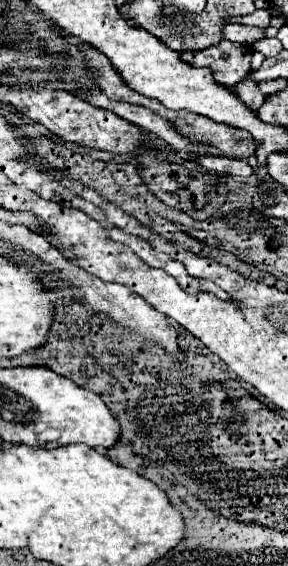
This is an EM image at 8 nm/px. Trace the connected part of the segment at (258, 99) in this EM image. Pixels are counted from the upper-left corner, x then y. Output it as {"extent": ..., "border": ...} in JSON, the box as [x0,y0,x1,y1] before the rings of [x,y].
{"extent":[234,78,264,110],"border":[[[248,78],[240,80],[240,84],[236,84],[234,90],[236,90],[236,94],[242,98],[242,102],[248,104],[252,110],[258,110],[260,104],[264,102],[264,94],[260,92],[258,84],[256,84],[256,82],[248,82]]]}

